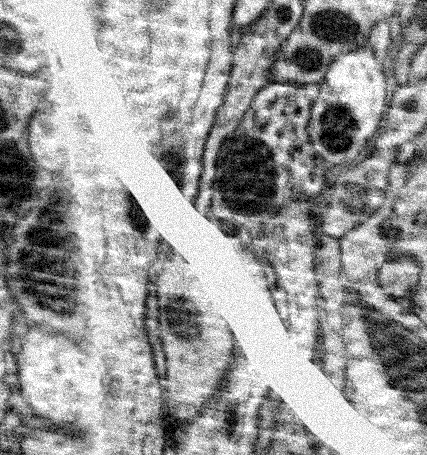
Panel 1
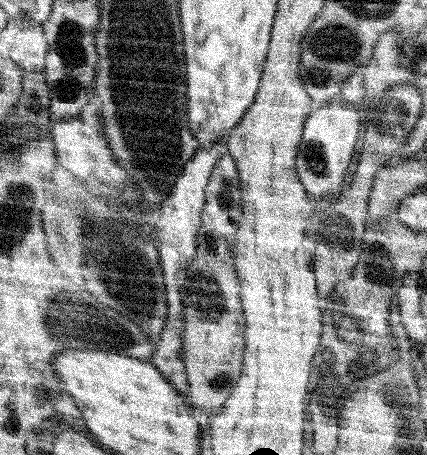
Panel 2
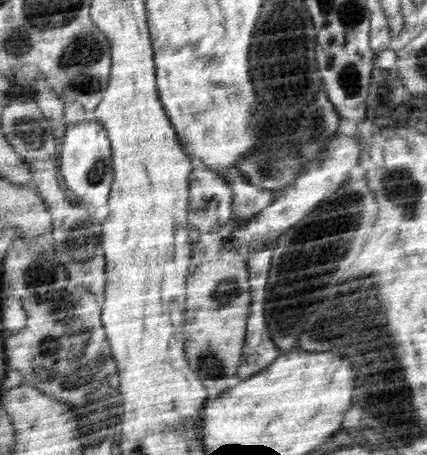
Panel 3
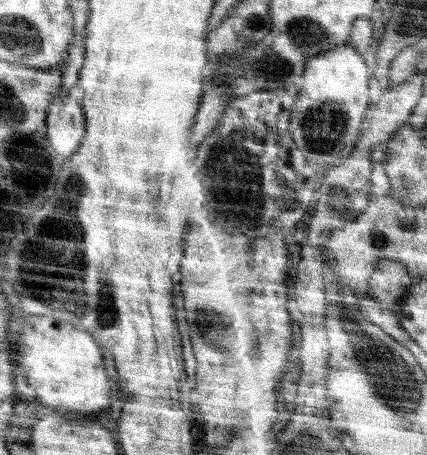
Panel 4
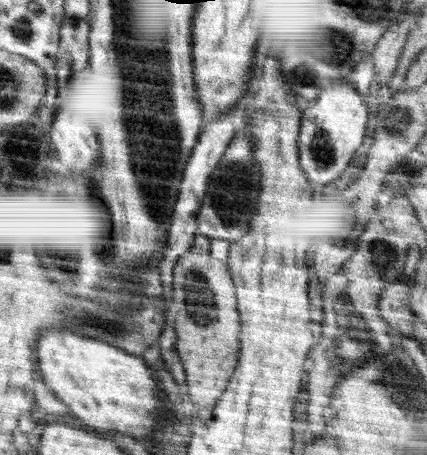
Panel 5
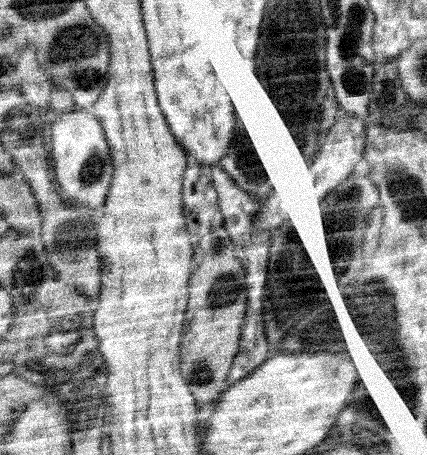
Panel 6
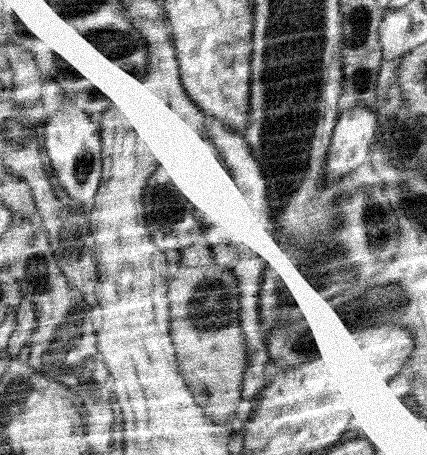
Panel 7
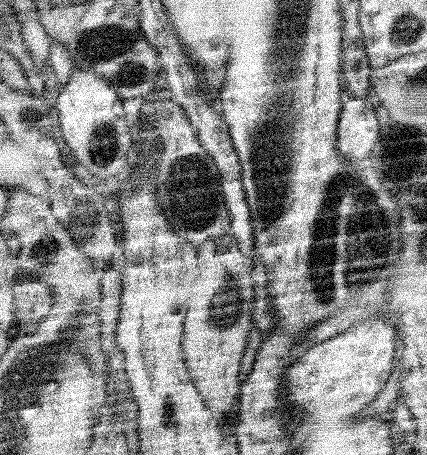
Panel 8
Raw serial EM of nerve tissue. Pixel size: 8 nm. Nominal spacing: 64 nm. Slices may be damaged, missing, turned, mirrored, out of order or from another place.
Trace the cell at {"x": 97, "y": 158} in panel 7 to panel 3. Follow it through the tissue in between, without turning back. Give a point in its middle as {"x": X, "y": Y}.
{"x": 84, "y": 161}

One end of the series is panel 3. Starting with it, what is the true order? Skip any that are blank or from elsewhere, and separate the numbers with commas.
3, 6, 2, 7, 5, 8, 1, 4

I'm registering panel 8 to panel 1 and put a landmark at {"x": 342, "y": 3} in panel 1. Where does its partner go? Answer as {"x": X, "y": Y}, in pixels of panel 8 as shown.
{"x": 102, "y": 18}

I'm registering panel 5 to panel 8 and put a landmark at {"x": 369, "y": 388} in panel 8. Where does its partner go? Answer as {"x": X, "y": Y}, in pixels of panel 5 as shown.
{"x": 57, "y": 388}

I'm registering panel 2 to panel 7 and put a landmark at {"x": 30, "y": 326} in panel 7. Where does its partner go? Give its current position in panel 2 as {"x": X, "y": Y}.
{"x": 389, "y": 317}

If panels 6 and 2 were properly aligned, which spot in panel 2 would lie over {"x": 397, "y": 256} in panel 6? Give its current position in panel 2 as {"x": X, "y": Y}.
{"x": 37, "y": 266}

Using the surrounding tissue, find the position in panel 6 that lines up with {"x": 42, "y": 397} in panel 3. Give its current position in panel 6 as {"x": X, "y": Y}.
{"x": 27, "y": 390}

